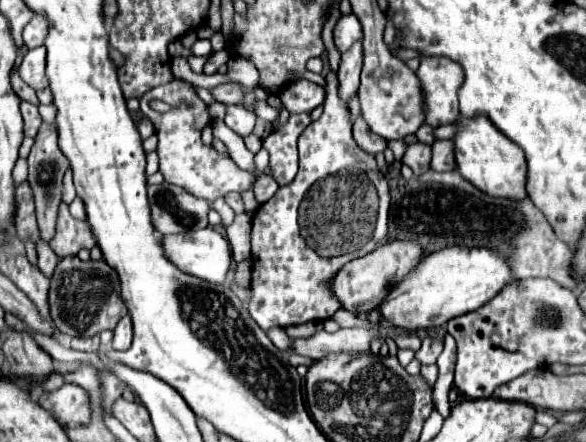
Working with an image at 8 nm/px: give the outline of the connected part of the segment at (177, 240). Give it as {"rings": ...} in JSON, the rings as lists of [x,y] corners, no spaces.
{"rings":[[[206,227],[200,231],[188,231],[182,235],[162,235],[162,251],[166,251],[168,259],[180,271],[186,271],[188,275],[206,279],[216,285],[226,283],[226,271],[230,267],[230,245],[218,231]]]}

